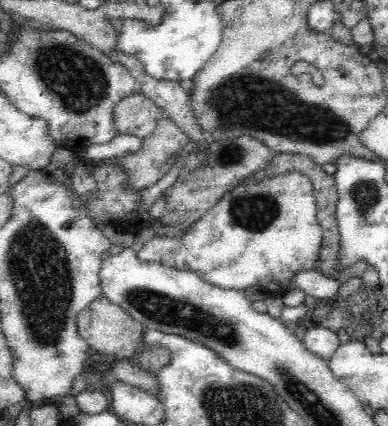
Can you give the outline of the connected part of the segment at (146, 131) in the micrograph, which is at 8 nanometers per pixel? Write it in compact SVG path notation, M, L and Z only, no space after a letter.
M137 91L132 96L124 97L114 107L112 122L118 134L132 134L143 139L152 134L158 119L163 117L163 112L152 99Z

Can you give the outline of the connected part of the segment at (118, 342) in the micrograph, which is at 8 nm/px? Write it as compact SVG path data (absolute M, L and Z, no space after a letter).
M98 295L77 317L77 329L79 336L87 342L89 348L93 348L102 354L111 354L120 358L130 358L134 350L143 345L143 326L124 309L112 304L104 295Z

